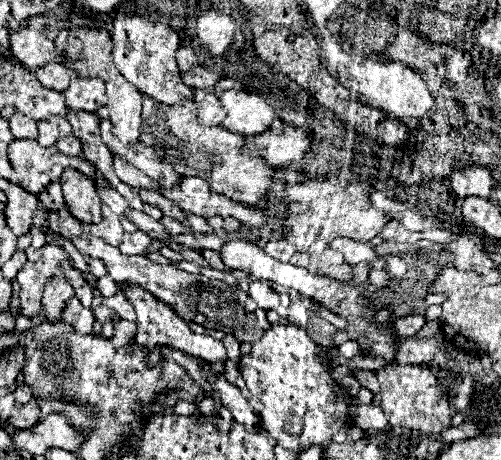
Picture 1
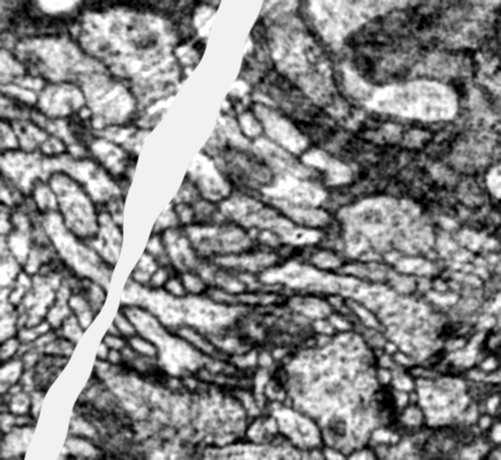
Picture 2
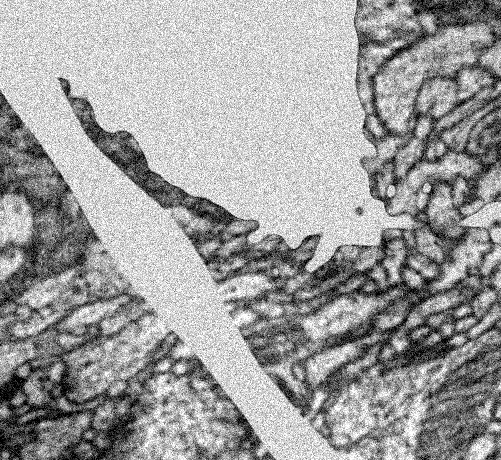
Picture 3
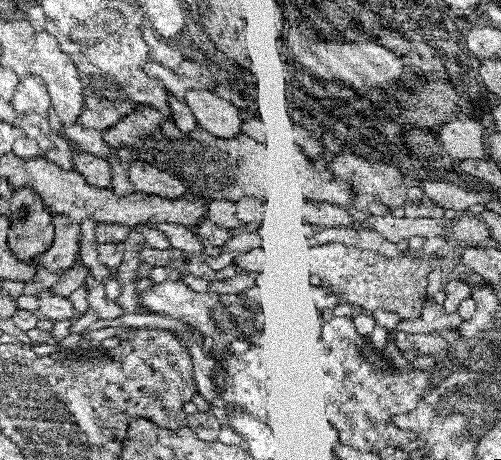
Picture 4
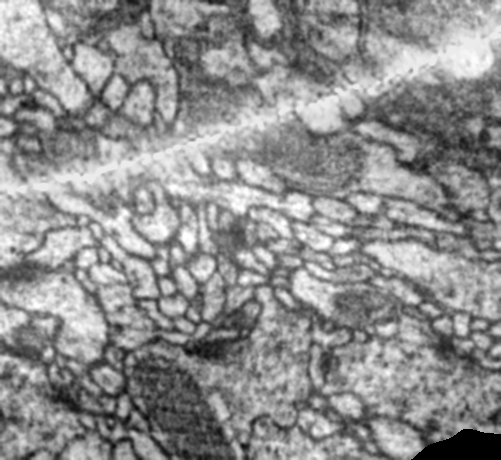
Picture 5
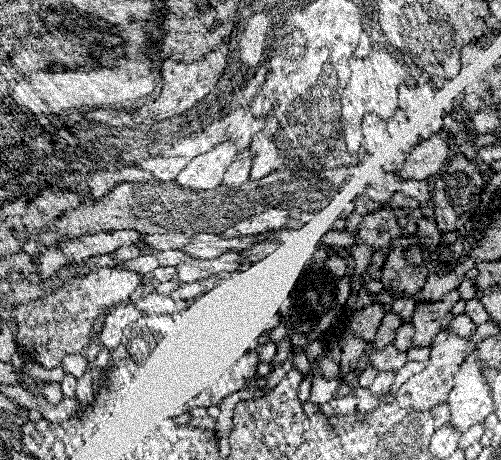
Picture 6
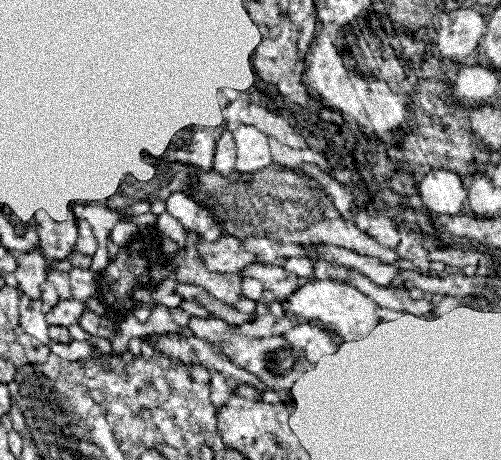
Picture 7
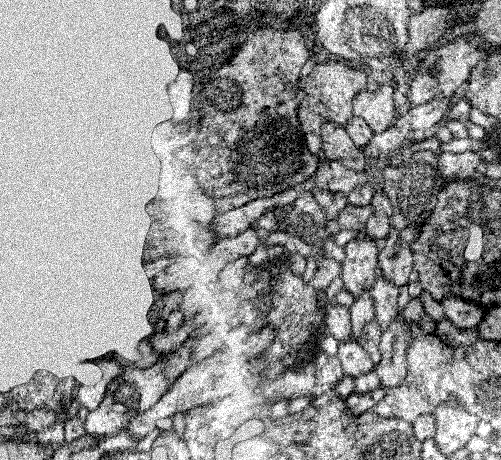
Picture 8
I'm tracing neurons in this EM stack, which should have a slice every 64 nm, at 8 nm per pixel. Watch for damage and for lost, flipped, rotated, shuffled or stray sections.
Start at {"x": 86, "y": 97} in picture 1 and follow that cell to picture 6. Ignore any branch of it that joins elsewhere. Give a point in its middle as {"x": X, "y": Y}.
{"x": 377, "y": 142}

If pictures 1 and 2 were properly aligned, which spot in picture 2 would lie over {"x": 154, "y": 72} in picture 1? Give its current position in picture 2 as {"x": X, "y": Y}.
{"x": 145, "y": 68}

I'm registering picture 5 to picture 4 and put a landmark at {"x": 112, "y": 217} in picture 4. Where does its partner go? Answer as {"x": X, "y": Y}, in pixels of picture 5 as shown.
{"x": 224, "y": 204}

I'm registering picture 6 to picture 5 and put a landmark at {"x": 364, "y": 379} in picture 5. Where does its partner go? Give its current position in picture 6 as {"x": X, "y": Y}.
{"x": 180, "y": 455}

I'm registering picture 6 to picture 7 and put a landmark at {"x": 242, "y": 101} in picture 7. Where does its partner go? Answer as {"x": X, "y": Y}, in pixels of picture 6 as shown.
{"x": 230, "y": 111}

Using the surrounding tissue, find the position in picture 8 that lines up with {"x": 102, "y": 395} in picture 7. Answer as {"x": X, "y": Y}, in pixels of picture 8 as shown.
{"x": 318, "y": 452}

